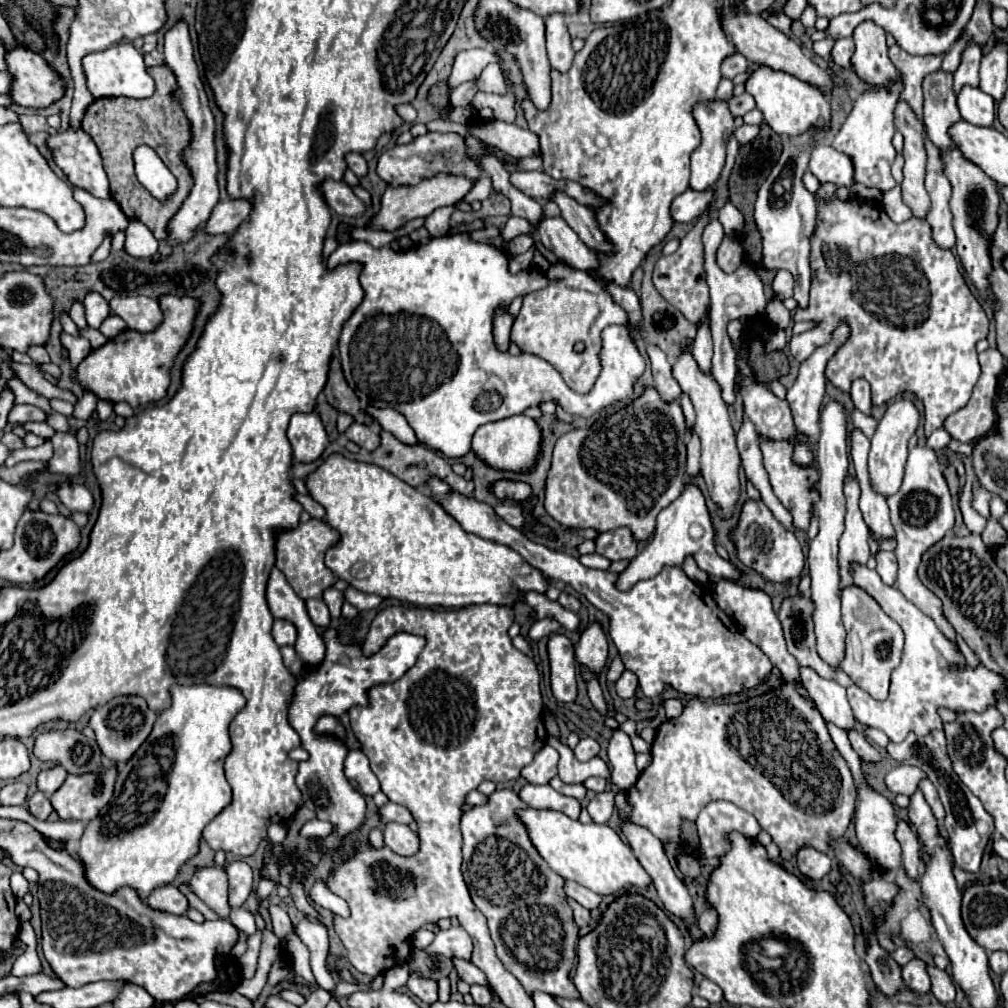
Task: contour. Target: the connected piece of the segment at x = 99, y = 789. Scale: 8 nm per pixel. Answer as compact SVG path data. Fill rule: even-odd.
M117 770L99 774L67 776L63 786L51 794L51 806L61 820L93 820L99 810L111 800Z

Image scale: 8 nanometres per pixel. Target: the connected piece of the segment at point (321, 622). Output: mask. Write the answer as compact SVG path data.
M311 598L305 604L307 604L307 612L309 612L309 616L311 616L311 620L313 620L315 626L319 626L319 628L329 626L331 616L329 616L329 608L327 608L327 604L323 600Z

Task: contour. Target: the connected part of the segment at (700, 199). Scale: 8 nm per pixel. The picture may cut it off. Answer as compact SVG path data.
M687 188L683 194L679 194L671 204L671 216L675 222L695 222L703 210L709 208L713 198L713 190L693 190Z

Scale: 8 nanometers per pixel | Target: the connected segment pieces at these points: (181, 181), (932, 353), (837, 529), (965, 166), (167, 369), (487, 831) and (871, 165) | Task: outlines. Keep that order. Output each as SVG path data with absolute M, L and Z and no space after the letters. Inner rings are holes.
M167 64L161 66L151 66L147 68L149 76L155 80L155 94L145 100L129 100L129 98L101 98L95 100L83 118L83 130L89 132L89 136L95 140L105 172L111 182L111 198L121 206L123 214L129 220L139 220L143 222L157 240L163 240L163 228L175 210L183 204L187 194L191 192L193 186L193 174L183 162L183 150L191 144L193 132L191 132L191 122L185 116L183 108L179 106L177 98L173 92L177 90L177 78L173 70ZM137 146L151 146L161 160L169 166L171 174L177 178L177 190L165 200L159 202L153 198L147 188L141 186L133 172L133 150Z
M823 182L815 192L817 220L809 238L811 252L811 296L807 308L797 308L795 322L813 322L815 326L797 338L791 338L791 354L803 362L815 348L831 342L833 332L841 326L849 326L847 340L827 360L825 376L841 392L849 392L853 380L865 378L871 384L873 404L883 406L903 392L915 394L925 408L925 436L931 436L943 426L943 420L967 404L971 390L979 378L979 362L975 344L987 338L989 318L965 284L955 256L951 250L941 248L933 240L931 224L925 218L909 218L903 224L895 224L881 202L869 202L859 198L841 200L835 196L837 186ZM841 274L851 274L851 288L841 296Z
M831 400L821 414L821 436L817 442L817 466L821 472L819 478L819 502L815 504L815 514L819 516L819 534L809 542L809 570L811 570L811 598L815 602L815 634L817 634L817 652L823 662L831 668L839 668L845 656L845 628L841 622L839 610L839 538L845 530L845 478L849 472L849 452L847 452L847 416L843 404Z
M953 148L951 158L947 158L947 178L951 180L953 186L953 196L951 196L951 212L953 212L953 228L957 234L957 254L961 256L963 268L969 272L973 284L981 292L981 296L995 306L993 296L989 292L989 282L987 274L991 270L989 262L989 246L991 246L991 236L997 226L997 214L999 214L999 192L997 192L997 182L987 178L983 170L979 170L975 164L967 162L959 150Z
M161 294L159 304L163 310L163 322L153 332L141 334L137 330L123 330L115 338L107 340L101 348L89 352L89 356L77 368L81 386L85 390L91 390L109 402L127 402L133 408L165 398L171 384L171 368L177 354L191 338L201 302L193 296Z
M497 788L485 804L463 812L461 872L475 906L489 920L499 960L523 984L525 992L541 990L551 996L579 998L569 978L579 928L573 922L571 908L565 904L563 878L531 846L527 830L515 818L517 808L527 808L527 804L513 790ZM511 924L515 924L515 930L511 930Z
M903 78L887 82L885 86L869 86L853 104L851 114L847 116L845 124L841 126L839 134L833 138L833 148L851 156L855 166L855 180L863 182L865 186L877 186L879 190L887 192L895 186L891 176L891 164L895 160L895 148L891 138L895 134L893 126L893 110L903 92Z

